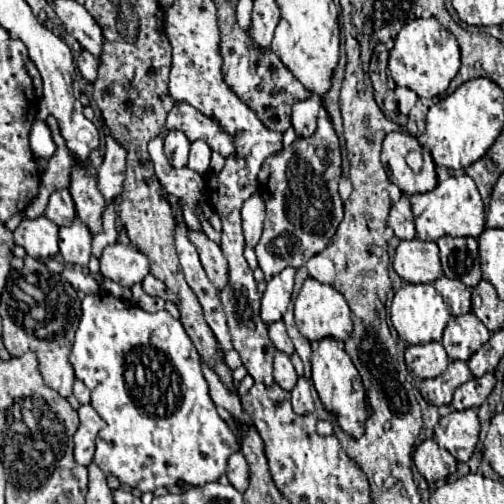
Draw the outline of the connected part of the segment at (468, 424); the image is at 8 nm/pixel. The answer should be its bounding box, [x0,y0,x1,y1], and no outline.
[435,410,479,462]

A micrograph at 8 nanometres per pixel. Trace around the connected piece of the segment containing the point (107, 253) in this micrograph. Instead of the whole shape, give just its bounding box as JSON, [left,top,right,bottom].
[101,244,149,286]

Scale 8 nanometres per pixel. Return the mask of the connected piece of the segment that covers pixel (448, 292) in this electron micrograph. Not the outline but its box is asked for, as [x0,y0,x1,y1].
[433,276,471,316]

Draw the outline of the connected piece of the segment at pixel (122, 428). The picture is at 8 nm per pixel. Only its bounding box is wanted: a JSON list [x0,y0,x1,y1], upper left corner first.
[71,294,239,492]

